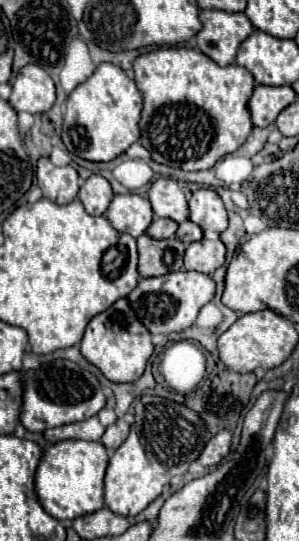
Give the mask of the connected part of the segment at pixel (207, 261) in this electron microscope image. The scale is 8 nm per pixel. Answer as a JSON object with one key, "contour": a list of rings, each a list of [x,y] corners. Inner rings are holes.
{"contour":[[[201,239],[187,247],[185,251],[185,269],[211,275],[225,263],[225,243],[221,239]]]}

